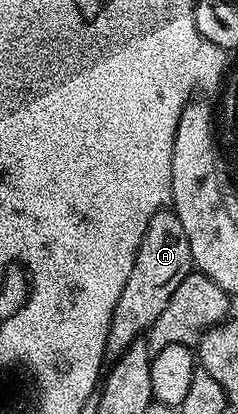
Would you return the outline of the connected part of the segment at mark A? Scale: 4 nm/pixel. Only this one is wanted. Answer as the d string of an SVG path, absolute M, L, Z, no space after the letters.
M171 208L159 209L154 219L150 219L146 235L142 235L142 243L134 259L134 271L130 271L130 279L126 279L126 287L122 287L118 307L114 307L110 331L106 335L105 358L121 357L133 342L147 334L154 319L158 319L166 303L170 303L170 295L174 295L178 283L182 283L182 279L186 279L186 275L193 272L193 269L190 239L186 239L182 219L178 219L178 215L172 212Z

